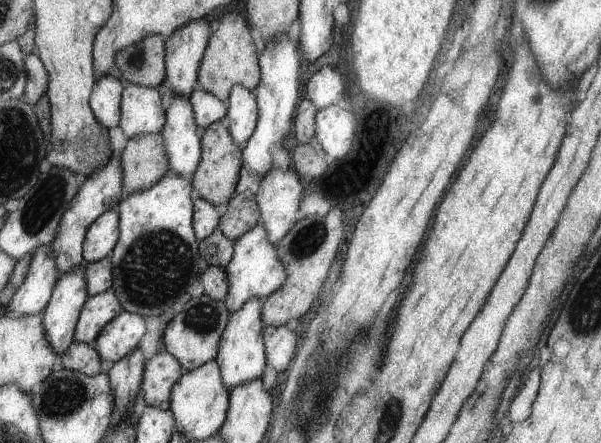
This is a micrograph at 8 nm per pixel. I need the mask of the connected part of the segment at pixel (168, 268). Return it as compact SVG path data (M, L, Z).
M168 172L164 178L161 178L154 186L147 188L146 190L137 190L132 194L126 195L121 200L120 204L116 206L118 214L120 214L120 240L117 242L116 248L114 248L110 257L103 258L102 260L91 262L87 266L87 289L89 290L89 296L94 296L98 293L103 293L110 288L115 290L119 299L123 304L123 310L134 314L141 314L144 316L160 316L160 314L168 313L168 310L177 308L179 304L188 297L188 286L193 280L198 279L200 275L200 268L198 267L198 260L200 260L200 240L197 238L196 229L194 228L193 218L193 199L194 199L193 183L190 180L186 180L182 175Z

